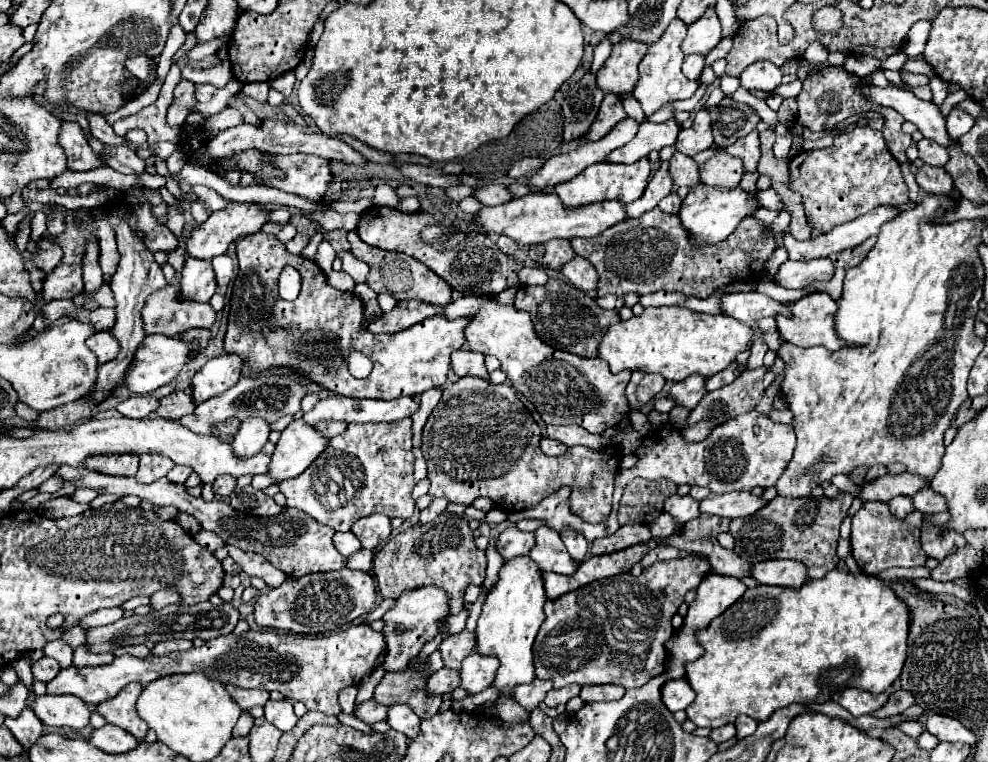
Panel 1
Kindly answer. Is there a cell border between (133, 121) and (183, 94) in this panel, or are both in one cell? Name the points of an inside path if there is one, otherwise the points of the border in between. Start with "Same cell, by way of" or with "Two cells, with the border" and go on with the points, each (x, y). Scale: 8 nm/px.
Two cells, with the border (182, 127), (170, 127), (166, 117), (168, 107), (172, 104), (172, 99), (174, 99), (174, 89), (183, 79)

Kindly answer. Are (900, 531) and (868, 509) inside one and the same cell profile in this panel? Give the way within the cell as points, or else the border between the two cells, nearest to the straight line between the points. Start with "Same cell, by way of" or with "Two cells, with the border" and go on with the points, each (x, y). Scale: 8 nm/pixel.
Same cell, by way of (885, 516)

